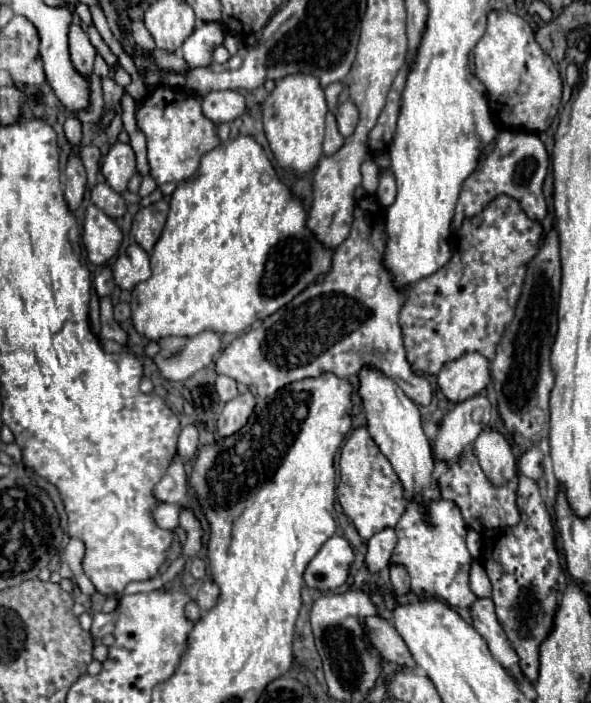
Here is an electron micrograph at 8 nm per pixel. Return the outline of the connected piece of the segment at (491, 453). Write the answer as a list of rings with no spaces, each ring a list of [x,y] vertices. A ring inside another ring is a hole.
[[[483,430],[475,440],[475,454],[491,484],[503,486],[517,476],[517,460],[511,444],[495,430]]]

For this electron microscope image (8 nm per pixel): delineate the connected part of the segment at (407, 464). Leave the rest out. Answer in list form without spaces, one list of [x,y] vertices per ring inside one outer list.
[[[363,368],[361,370],[361,384],[359,396],[363,398],[365,414],[367,414],[367,428],[379,450],[391,462],[395,474],[399,476],[403,488],[411,492],[411,498],[441,498],[439,484],[433,478],[435,458],[429,438],[421,426],[421,414],[417,404],[405,396],[405,392],[381,372]]]

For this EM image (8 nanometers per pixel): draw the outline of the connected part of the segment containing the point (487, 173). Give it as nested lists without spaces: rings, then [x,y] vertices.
[[[503,130],[497,138],[495,150],[483,158],[479,164],[479,170],[469,176],[463,184],[463,192],[457,202],[455,218],[453,218],[453,230],[459,230],[465,218],[471,218],[475,214],[481,214],[485,206],[497,196],[497,194],[507,194],[515,198],[521,206],[521,210],[531,218],[531,220],[543,220],[547,214],[547,204],[543,198],[543,180],[547,174],[549,166],[549,156],[545,152],[543,142],[535,134],[527,132],[515,132],[515,130]]]

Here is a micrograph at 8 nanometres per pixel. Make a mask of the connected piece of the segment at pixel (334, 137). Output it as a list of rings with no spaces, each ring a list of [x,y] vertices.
[[[329,112],[327,114],[327,130],[325,130],[325,142],[323,142],[323,152],[329,156],[333,152],[337,152],[343,144],[343,136],[337,130],[337,122],[335,116]]]

